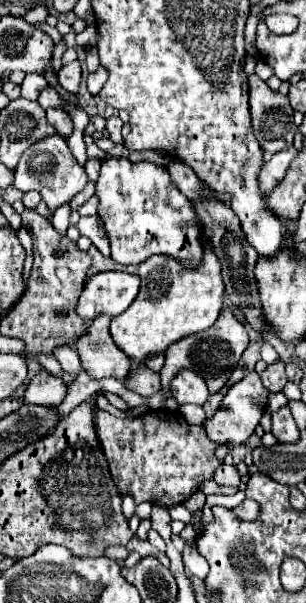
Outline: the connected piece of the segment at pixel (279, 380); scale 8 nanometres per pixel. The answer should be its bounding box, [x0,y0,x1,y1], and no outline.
[260,361,288,393]

